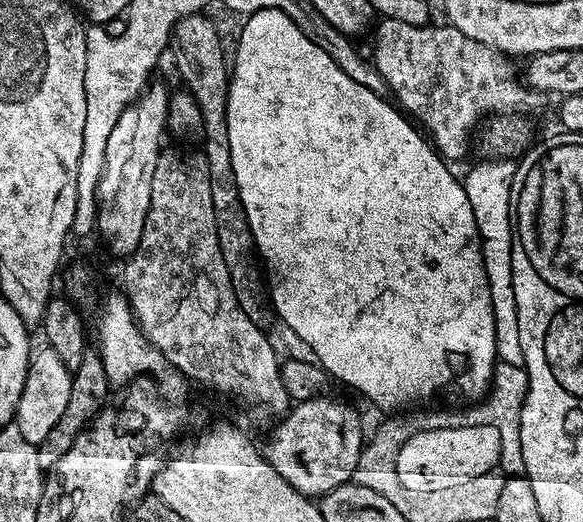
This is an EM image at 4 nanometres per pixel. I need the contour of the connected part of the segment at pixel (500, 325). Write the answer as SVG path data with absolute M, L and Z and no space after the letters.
M510 158L483 159L477 164L466 176L464 176L464 186L471 189L471 193L467 194L469 200L475 201L472 205L473 213L479 213L477 229L479 231L480 249L482 251L482 259L485 263L486 277L489 279L491 306L494 313L494 339L496 358L505 363L511 363L513 366L522 365L524 355L521 352L520 335L517 331L517 307L516 295L513 292L512 281L512 239L514 237L513 226L513 210L511 208L512 183L515 181L518 166L507 169Z

